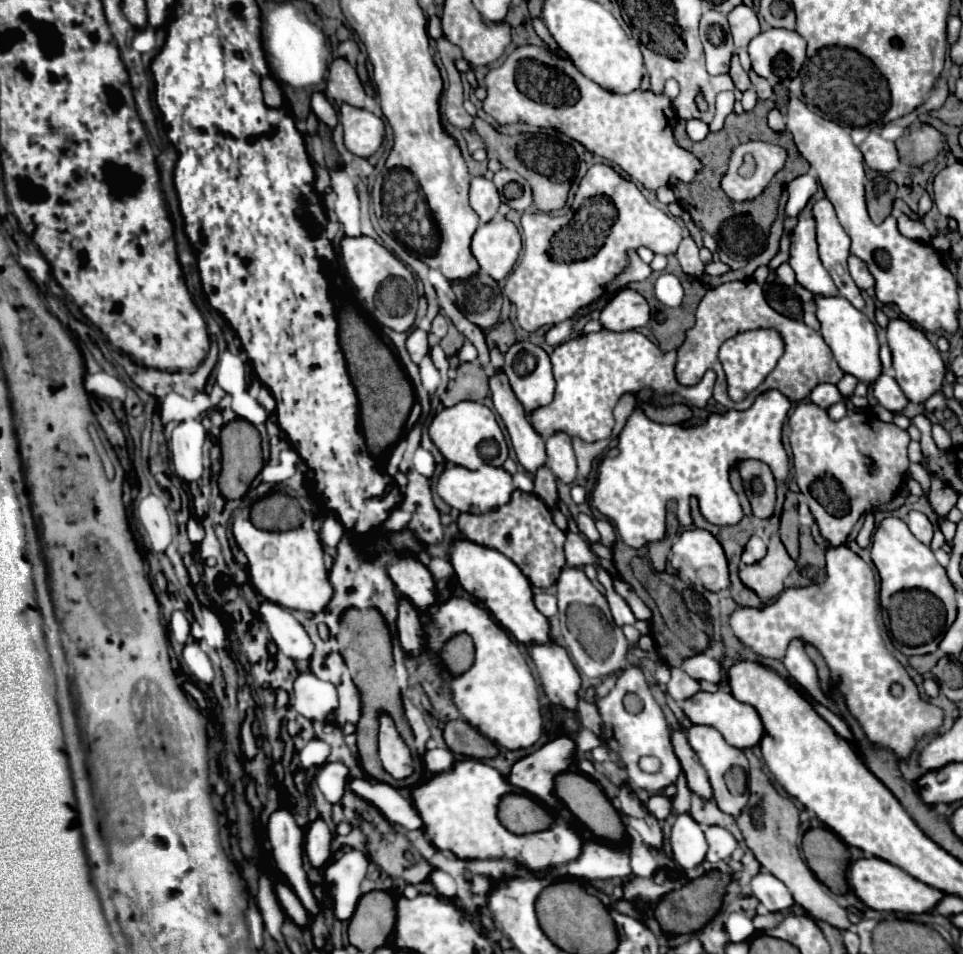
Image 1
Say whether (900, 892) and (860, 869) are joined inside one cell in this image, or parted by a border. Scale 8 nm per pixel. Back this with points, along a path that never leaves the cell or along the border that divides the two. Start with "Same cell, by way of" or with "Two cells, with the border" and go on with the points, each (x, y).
Same cell, by way of (882, 876)

